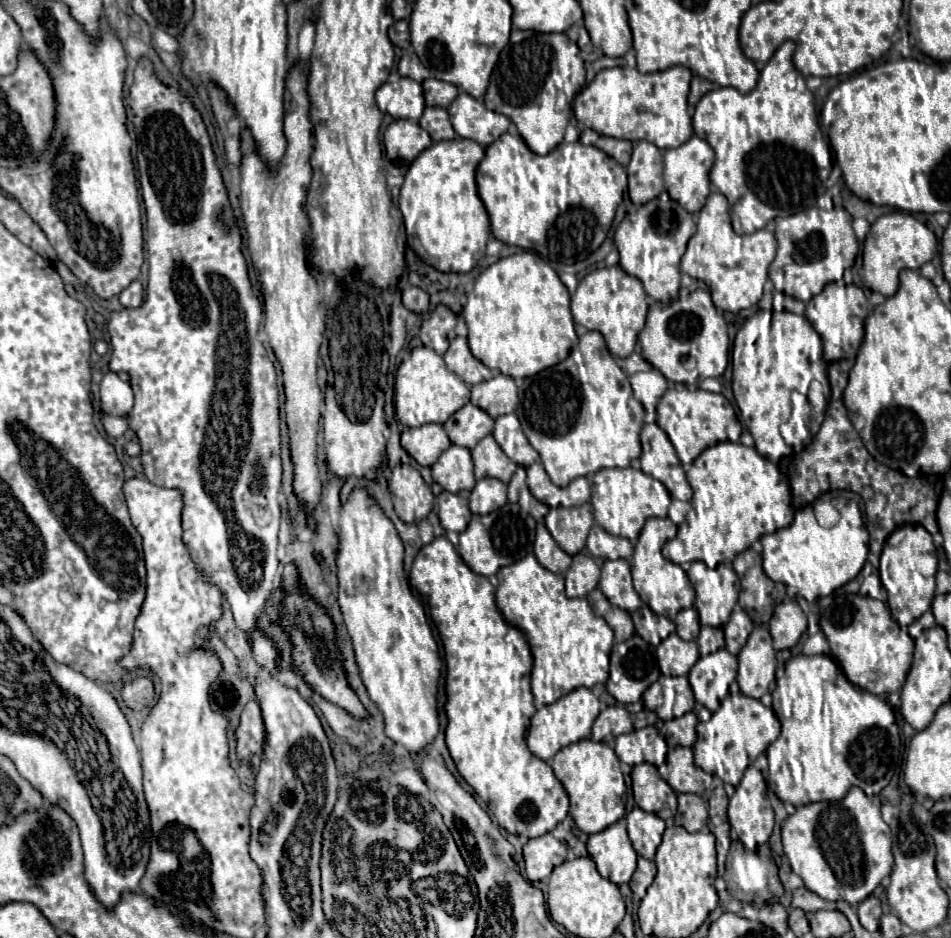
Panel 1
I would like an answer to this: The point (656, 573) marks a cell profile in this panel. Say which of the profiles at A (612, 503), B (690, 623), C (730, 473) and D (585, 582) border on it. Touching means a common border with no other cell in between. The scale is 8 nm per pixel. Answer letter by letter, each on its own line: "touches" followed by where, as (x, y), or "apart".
A: touches (645, 522)
B: touches (680, 610)
C: touches (665, 556)
D: apart

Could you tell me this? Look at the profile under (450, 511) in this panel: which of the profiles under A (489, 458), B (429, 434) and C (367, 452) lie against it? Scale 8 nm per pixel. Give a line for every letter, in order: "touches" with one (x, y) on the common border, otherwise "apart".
A: apart
B: apart
C: apart

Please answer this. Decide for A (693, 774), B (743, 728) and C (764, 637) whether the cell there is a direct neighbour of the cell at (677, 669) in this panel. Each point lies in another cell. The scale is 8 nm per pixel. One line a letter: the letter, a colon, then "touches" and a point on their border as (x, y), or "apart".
A: apart
B: apart
C: apart

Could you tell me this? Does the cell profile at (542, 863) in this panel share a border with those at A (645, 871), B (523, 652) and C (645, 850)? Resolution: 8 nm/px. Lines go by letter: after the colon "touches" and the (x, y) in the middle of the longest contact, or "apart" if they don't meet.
A: apart
B: touches (536, 836)
C: apart

